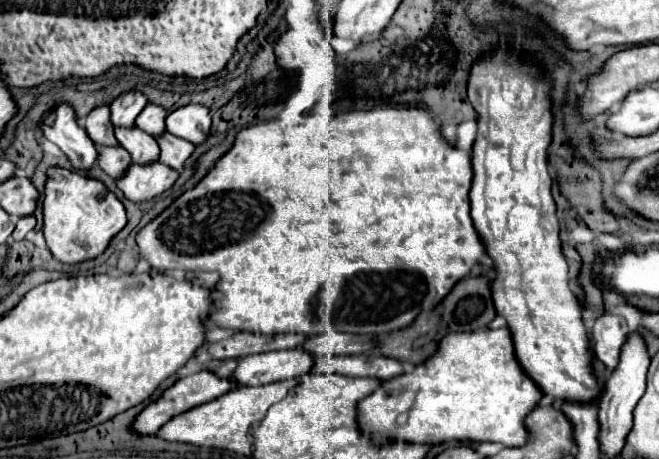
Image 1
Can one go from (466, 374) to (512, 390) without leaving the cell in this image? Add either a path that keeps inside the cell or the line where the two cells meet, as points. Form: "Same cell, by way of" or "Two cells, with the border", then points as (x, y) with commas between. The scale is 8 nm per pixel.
Same cell, by way of (494, 377)

